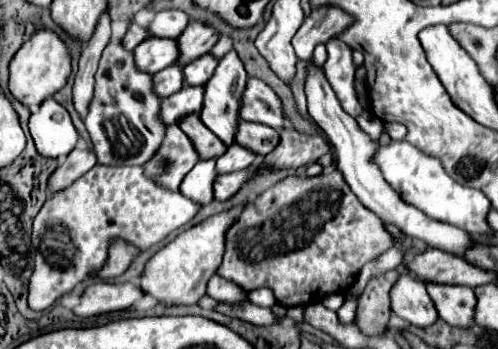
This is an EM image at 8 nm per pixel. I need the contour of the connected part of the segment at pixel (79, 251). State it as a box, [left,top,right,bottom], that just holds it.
[29,164,199,310]

